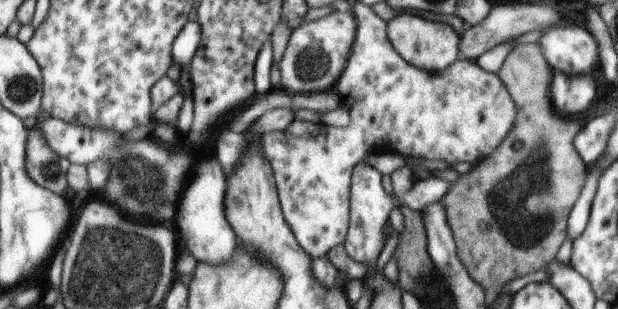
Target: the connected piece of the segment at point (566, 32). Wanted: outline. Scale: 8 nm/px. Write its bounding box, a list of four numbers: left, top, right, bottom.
[537,26,600,72]

